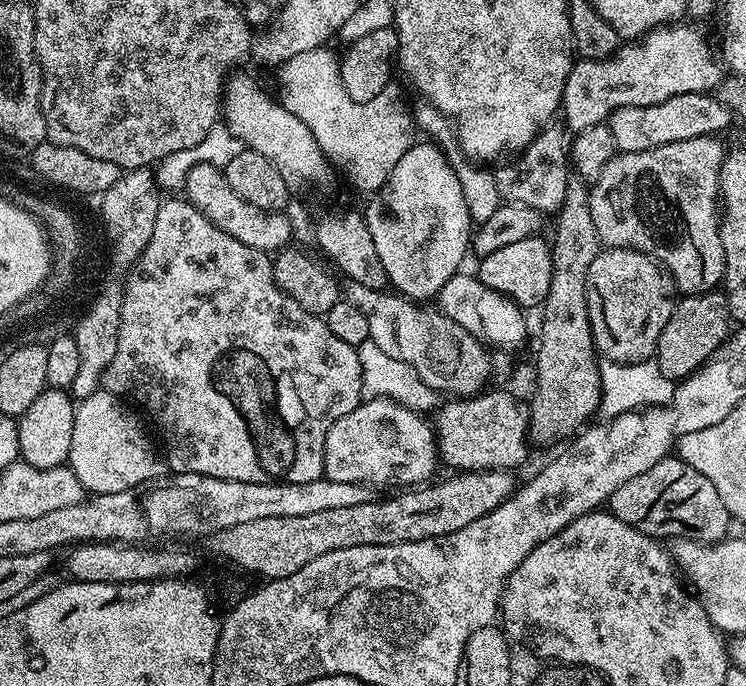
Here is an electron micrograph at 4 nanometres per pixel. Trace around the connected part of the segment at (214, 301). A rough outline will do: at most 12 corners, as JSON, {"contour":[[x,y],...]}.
{"contour":[[165,199],[102,388],[173,473],[226,392],[273,482],[324,476],[365,395],[273,257]]}

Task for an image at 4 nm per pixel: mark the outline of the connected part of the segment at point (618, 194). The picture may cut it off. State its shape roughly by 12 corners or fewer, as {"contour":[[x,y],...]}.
{"contour":[[715,135],[619,153],[590,188],[601,245],[719,289]]}

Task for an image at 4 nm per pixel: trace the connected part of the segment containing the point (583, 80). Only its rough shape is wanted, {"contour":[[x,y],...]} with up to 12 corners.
{"contour":[[696,24],[577,59],[562,116],[578,134],[622,106],[721,83]]}

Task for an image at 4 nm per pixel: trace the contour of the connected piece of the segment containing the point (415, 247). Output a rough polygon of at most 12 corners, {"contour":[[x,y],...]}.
{"contour":[[413,142],[362,208],[389,285],[439,297],[474,221],[453,161]]}

